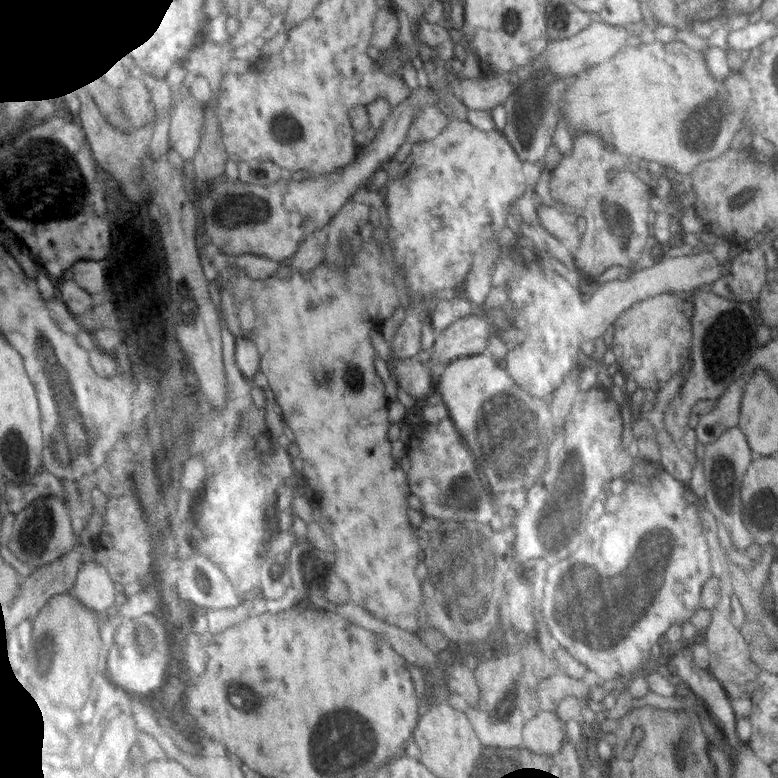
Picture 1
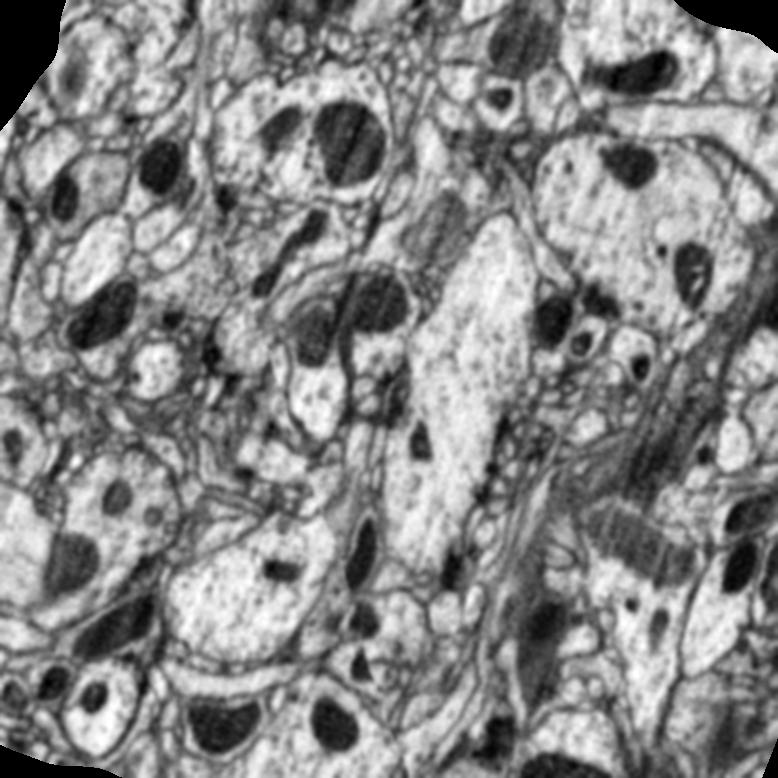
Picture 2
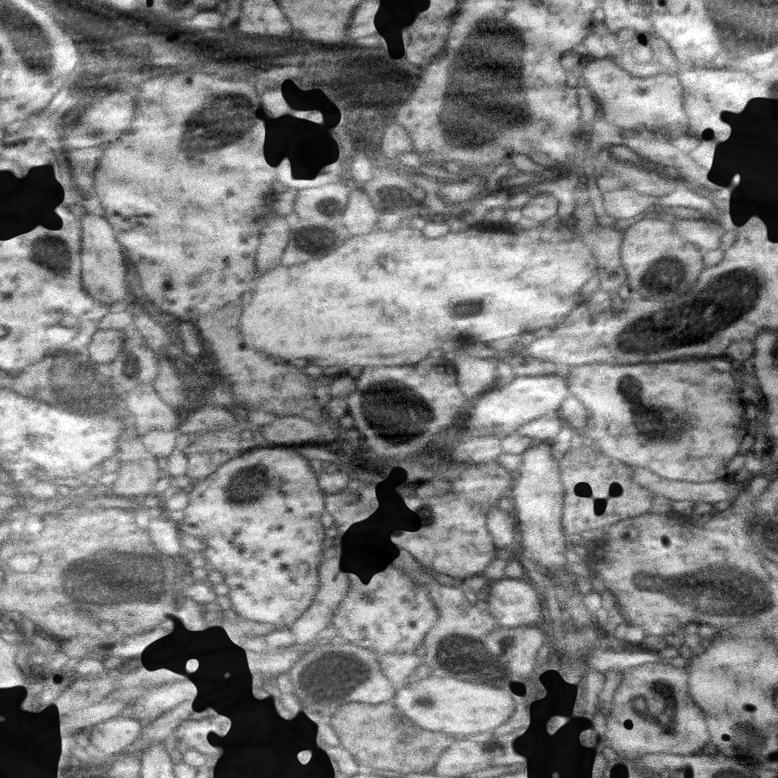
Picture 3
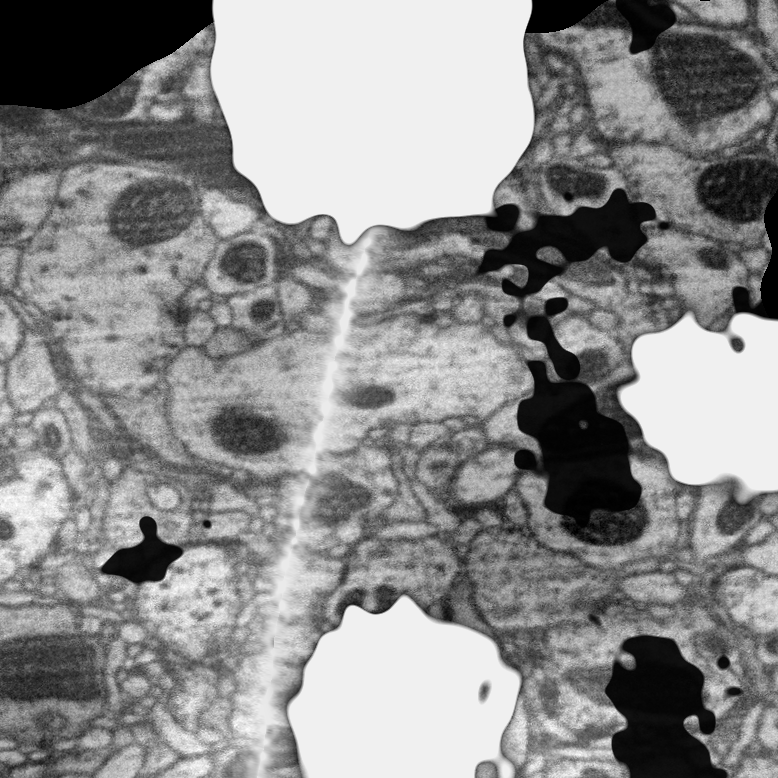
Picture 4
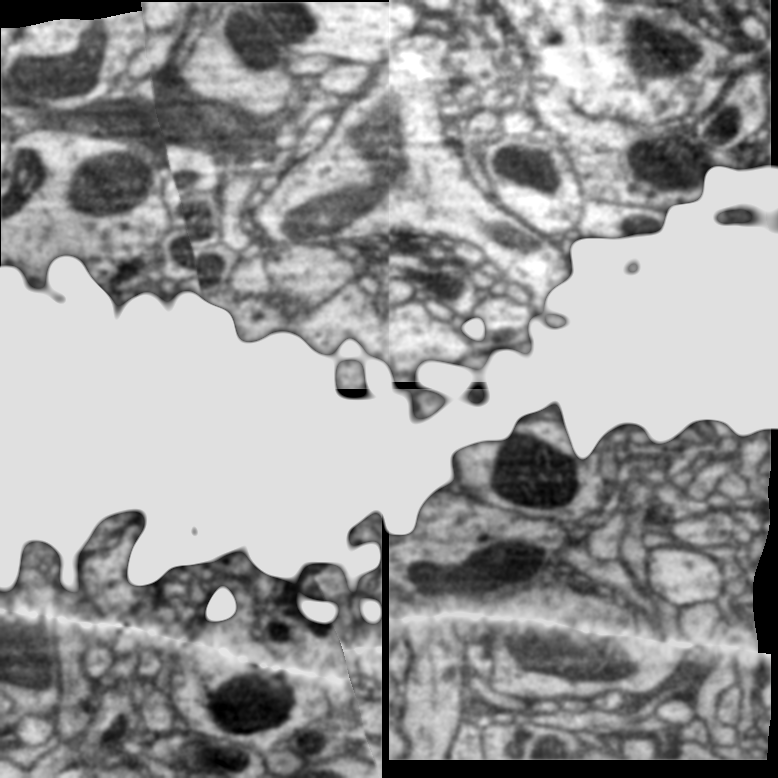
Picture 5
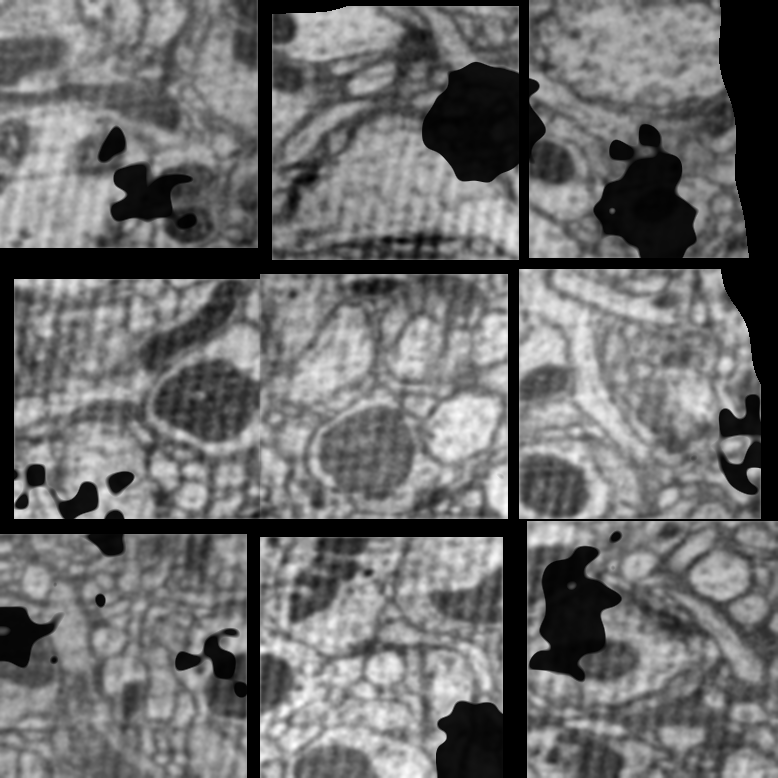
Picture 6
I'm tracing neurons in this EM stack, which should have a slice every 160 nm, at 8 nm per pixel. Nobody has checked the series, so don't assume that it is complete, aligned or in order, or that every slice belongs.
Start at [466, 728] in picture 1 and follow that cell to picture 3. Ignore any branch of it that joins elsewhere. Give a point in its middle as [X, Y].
[106, 345]

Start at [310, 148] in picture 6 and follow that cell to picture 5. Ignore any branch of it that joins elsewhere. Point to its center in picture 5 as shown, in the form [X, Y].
[319, 102]

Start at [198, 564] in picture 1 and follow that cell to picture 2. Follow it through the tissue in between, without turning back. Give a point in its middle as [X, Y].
[630, 348]

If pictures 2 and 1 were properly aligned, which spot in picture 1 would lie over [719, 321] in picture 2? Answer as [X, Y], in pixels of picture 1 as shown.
[175, 666]

